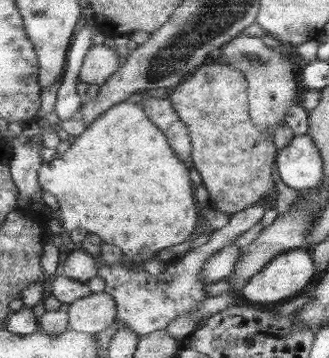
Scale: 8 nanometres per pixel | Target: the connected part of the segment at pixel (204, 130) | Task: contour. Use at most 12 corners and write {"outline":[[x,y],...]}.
{"outline":[[203,65],[170,93],[210,207],[229,216],[276,187],[273,135],[246,74]]}

